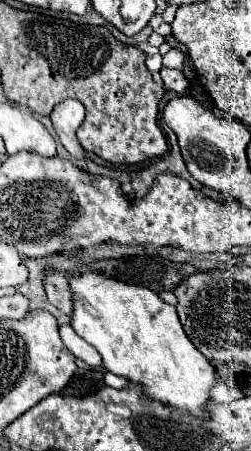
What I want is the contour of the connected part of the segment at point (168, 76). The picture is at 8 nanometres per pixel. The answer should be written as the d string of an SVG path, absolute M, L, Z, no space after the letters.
M161 68L161 78L167 90L173 90L177 94L185 94L187 90L187 78L183 76L181 70L173 70L173 68Z

